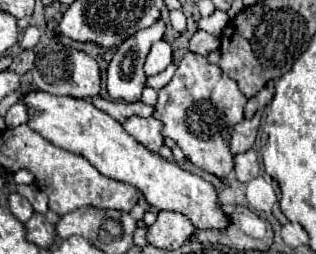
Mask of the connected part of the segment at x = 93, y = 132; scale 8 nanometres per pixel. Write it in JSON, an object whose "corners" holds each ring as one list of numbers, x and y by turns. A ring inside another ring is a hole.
{"corners":[[36,89,24,93,20,103,28,107,30,129,40,133,50,143,86,157,102,175,134,185,158,211,168,209,182,213,194,223,194,227,200,229,222,229,222,225,226,225,226,215,220,209,216,189,210,183,206,183,200,175,184,171,176,163,148,151,144,145,132,139,118,121,94,107,90,101,70,95,52,95]]}

